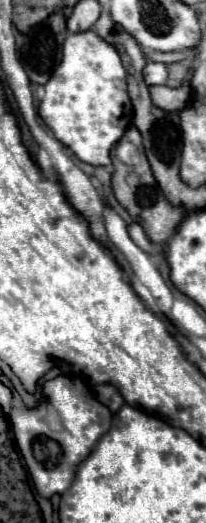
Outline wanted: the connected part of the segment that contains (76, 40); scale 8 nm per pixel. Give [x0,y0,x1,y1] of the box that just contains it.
[38,29,132,167]

